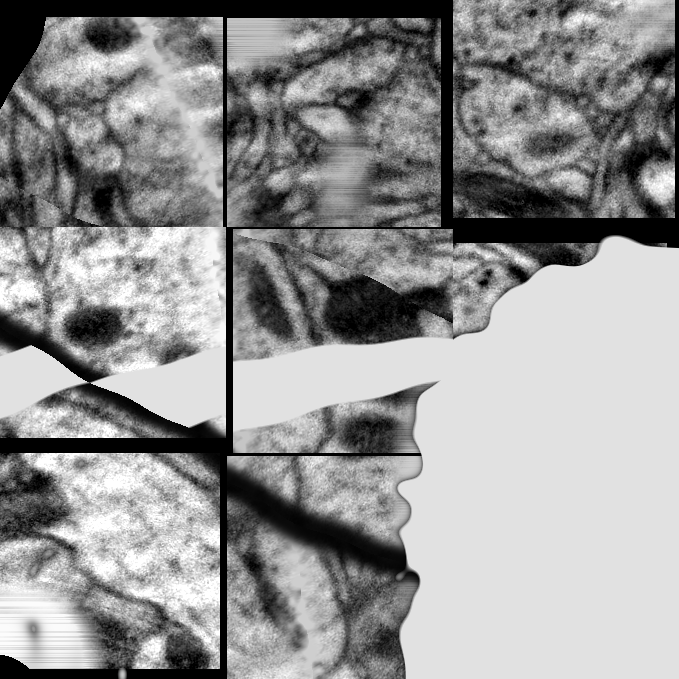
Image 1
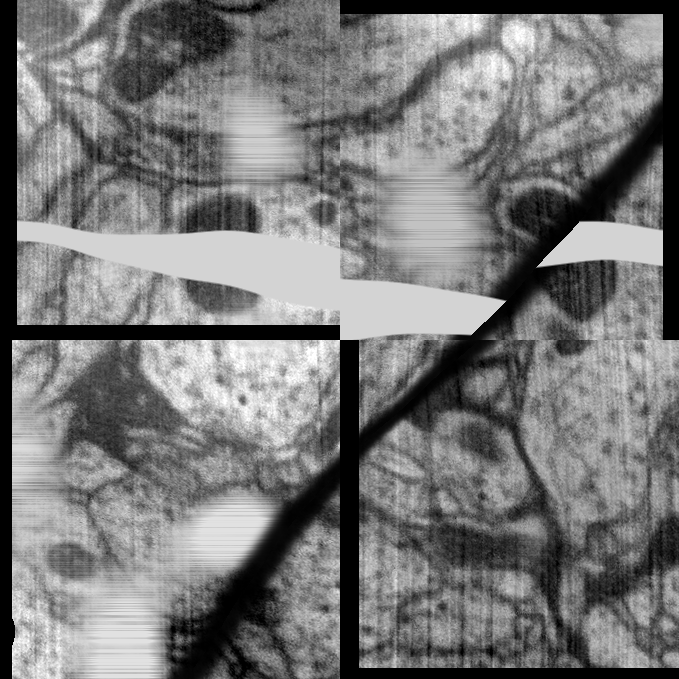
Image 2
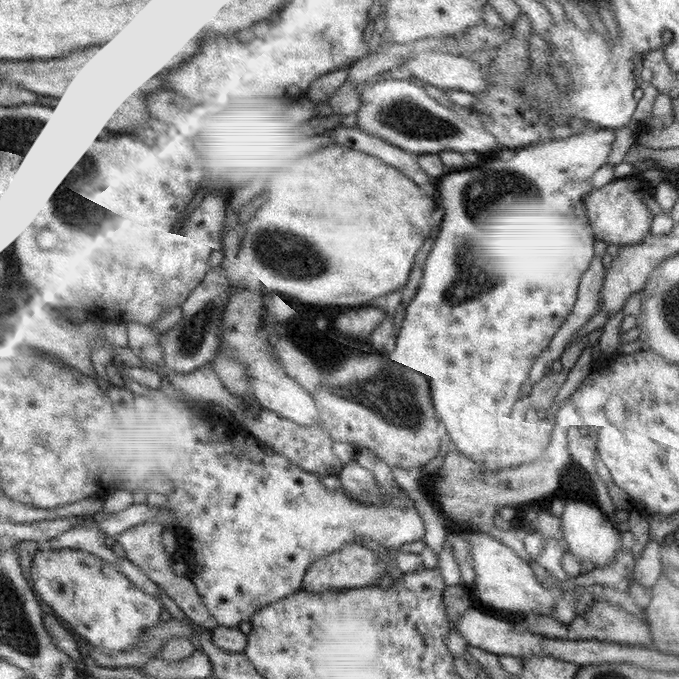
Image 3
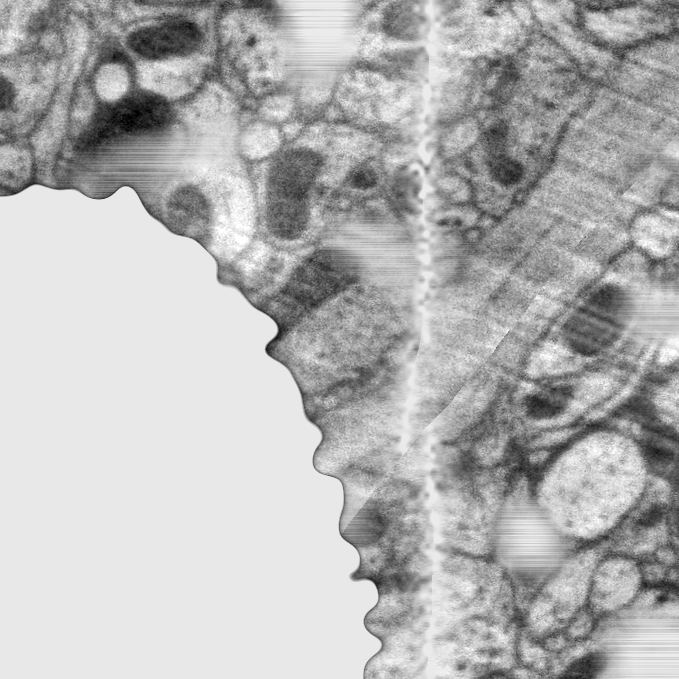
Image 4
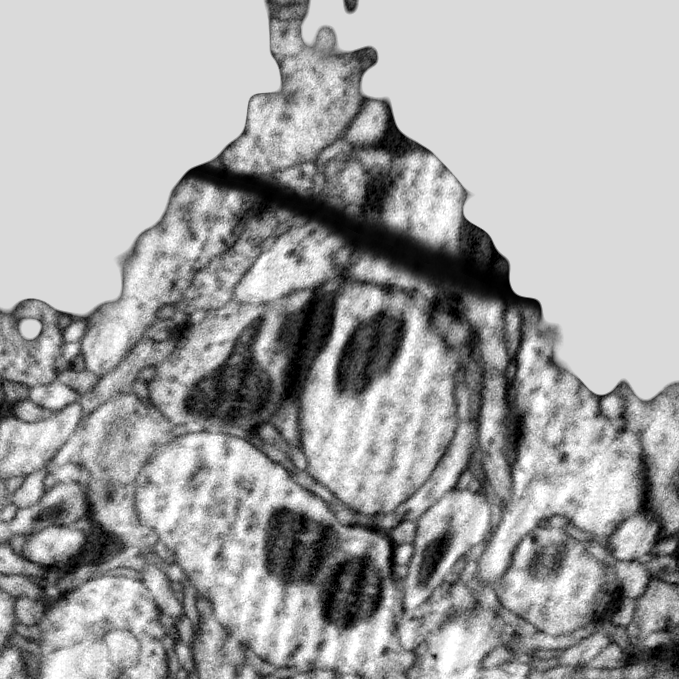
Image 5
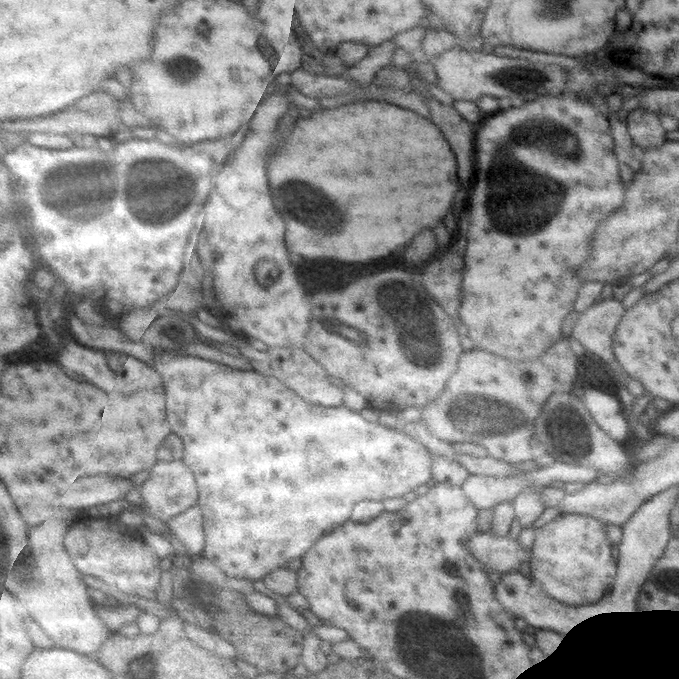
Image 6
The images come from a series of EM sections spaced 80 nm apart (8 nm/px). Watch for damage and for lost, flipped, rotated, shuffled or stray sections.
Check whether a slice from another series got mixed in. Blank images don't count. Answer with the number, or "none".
4

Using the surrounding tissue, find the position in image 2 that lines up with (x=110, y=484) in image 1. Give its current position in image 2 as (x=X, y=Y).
(x=273, y=87)

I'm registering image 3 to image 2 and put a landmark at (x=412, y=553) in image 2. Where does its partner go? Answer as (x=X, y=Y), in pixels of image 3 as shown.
(x=314, y=501)

